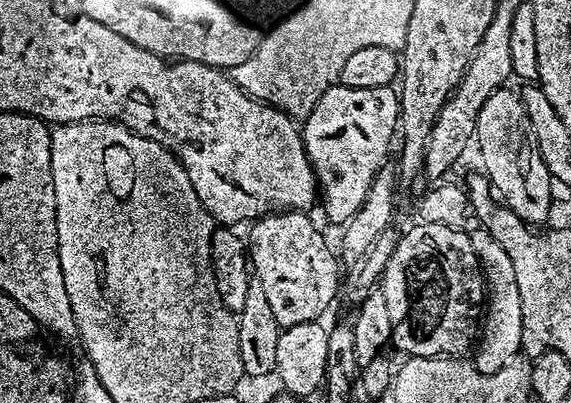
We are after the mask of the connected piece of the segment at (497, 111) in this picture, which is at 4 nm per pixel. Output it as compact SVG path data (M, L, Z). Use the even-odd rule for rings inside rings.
M504 88L493 92L493 96L485 100L477 116L474 141L479 142L485 177L501 199L502 205L508 206L522 222L539 224L535 222L545 221L553 208L550 194L552 177L549 168L545 168L545 160L541 160L528 124L523 99L516 91L514 94L511 88Z

